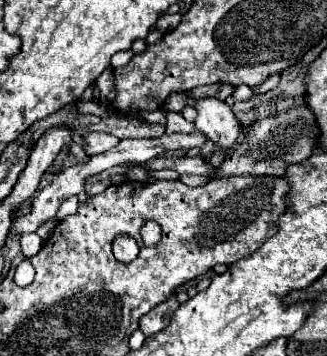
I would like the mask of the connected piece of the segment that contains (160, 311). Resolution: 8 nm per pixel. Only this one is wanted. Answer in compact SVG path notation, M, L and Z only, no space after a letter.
M170 296L166 302L158 304L154 310L150 310L148 314L144 314L140 318L140 330L146 334L146 336L154 336L156 332L164 330L168 324L170 324L170 318L172 314L178 310L178 300L176 296Z

